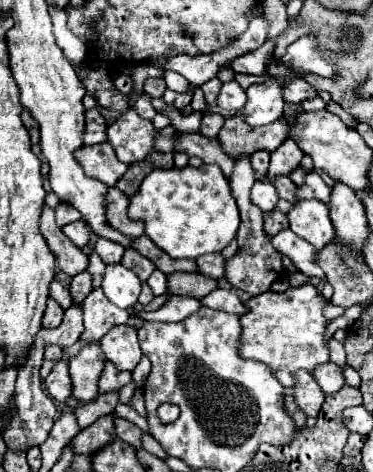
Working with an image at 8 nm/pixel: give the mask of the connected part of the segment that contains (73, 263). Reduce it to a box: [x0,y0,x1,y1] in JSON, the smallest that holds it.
[40,207,88,277]

